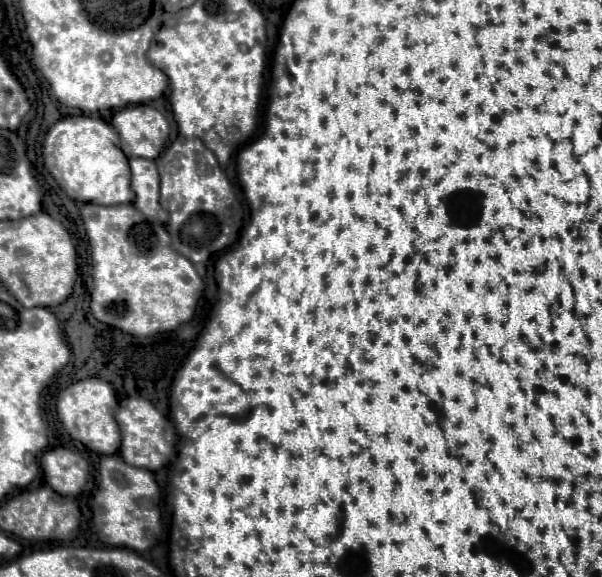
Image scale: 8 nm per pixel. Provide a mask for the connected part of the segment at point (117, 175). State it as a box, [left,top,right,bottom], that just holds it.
[43,116,135,206]

